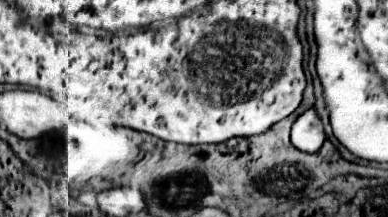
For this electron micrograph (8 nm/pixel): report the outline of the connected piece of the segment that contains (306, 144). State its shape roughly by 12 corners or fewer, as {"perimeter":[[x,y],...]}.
{"perimeter":[[314,109],[304,111],[292,125],[292,145],[316,153],[326,141]]}

